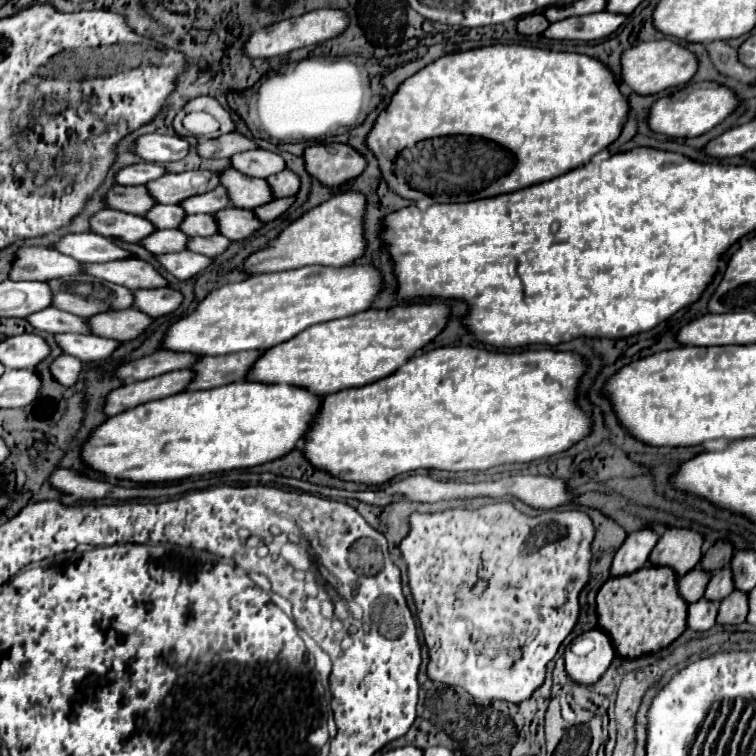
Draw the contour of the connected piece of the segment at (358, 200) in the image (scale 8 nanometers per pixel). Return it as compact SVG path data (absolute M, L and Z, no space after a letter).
M348 190L334 194L320 206L306 210L300 218L290 222L266 248L250 254L244 260L246 274L282 272L296 270L310 264L320 266L346 266L364 254L366 242L362 236L362 218L366 210L366 200L362 194Z

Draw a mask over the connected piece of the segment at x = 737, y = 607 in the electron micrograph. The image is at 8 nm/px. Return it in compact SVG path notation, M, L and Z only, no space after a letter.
M732 592L732 596L726 596L720 602L720 610L718 610L718 624L742 624L746 620L748 614L748 596L744 596L742 592Z

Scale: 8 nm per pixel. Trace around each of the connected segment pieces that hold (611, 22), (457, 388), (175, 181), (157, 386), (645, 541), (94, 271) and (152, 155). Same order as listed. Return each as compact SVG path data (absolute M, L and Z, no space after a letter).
M596 12L592 16L574 16L550 24L544 30L544 36L552 40L584 40L584 42L600 40L610 36L624 20L626 16L610 12Z
M460 346L460 348L436 348L418 356L412 356L406 364L402 364L396 372L392 372L386 378L380 378L368 386L360 388L346 388L336 394L328 394L322 400L322 406L318 414L314 416L308 432L304 434L304 458L322 472L328 472L334 478L340 480L352 480L358 484L370 484L378 486L388 480L392 480L398 474L406 474L412 470L420 468L434 468L434 470L446 470L446 472L466 472L466 470L476 470L484 472L500 464L512 464L512 462L532 462L540 458L554 456L558 452L568 450L582 438L590 434L592 422L590 418L576 406L574 394L578 386L578 378L586 370L584 360L578 354L570 352L552 352L552 350L538 350L538 352L488 352L482 348L472 348L472 346Z
M190 170L150 180L146 184L146 190L158 204L180 204L180 200L196 196L198 192L210 192L216 186L218 176L214 172Z
M172 370L142 382L126 382L106 396L104 414L116 416L126 408L134 408L150 400L160 400L178 394L188 386L190 380L192 380L192 370Z
M640 530L628 534L628 538L614 556L610 576L626 576L644 568L644 564L648 562L648 554L656 546L656 542L658 534L654 530Z
M124 258L124 260L112 260L104 264L82 264L84 274L96 276L100 280L108 280L112 284L126 286L130 290L136 288L160 288L166 286L166 280L160 276L160 272L138 258Z
M142 134L134 140L132 152L140 156L144 162L166 164L180 160L188 154L188 142L180 136L164 136L164 134Z

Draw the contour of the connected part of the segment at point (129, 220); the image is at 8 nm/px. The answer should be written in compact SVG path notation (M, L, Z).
M104 208L104 210L98 210L90 218L90 230L94 234L114 238L114 240L138 242L144 236L148 236L154 230L154 226L142 216L134 216L134 214L128 214L128 212Z

